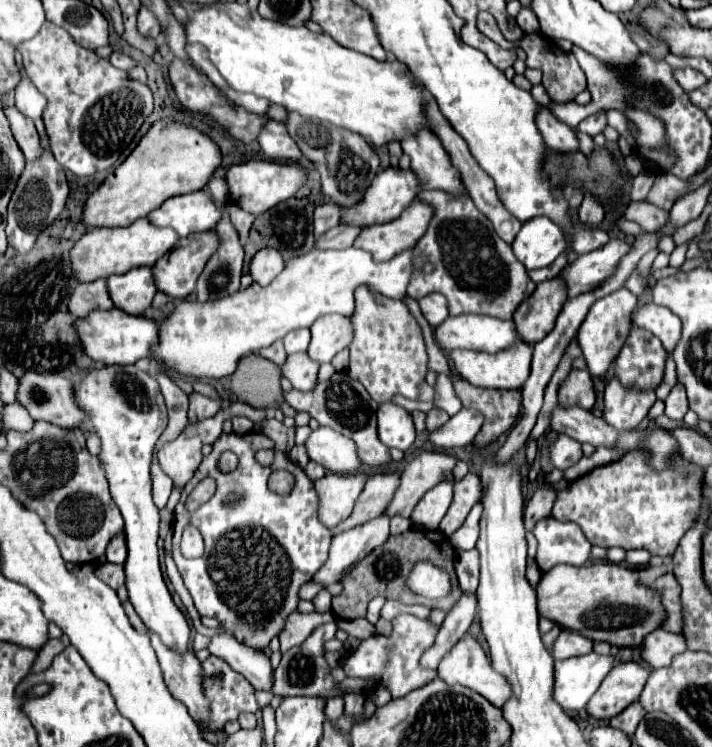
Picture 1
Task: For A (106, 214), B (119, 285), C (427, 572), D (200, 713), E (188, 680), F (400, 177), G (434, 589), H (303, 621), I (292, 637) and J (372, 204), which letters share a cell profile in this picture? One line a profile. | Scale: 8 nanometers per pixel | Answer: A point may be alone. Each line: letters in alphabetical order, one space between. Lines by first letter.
A
B
C G
D E
F J
H I

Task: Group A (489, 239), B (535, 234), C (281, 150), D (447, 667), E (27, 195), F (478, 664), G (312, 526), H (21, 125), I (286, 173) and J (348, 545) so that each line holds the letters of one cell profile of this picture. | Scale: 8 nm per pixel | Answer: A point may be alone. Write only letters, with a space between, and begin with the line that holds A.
A
B
C
D F
E
G
H
I
J

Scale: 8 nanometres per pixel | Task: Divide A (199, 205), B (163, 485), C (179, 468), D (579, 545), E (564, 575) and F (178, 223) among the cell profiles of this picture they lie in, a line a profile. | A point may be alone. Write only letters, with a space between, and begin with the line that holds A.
A F
B
C
D
E

